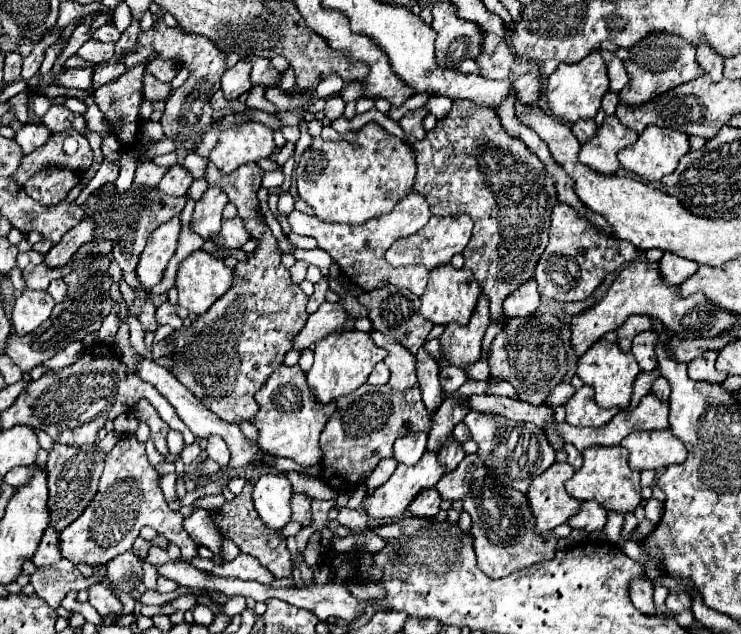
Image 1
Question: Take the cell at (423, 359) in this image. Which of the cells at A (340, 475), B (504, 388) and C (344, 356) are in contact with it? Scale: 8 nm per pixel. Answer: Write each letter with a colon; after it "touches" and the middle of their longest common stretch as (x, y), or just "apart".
A: touches (422, 399)
B: apart
C: apart

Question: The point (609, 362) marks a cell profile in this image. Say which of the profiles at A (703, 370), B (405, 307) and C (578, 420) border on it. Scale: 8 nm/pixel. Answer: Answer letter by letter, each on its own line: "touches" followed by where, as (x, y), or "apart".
A: apart
B: apart
C: touches (597, 402)

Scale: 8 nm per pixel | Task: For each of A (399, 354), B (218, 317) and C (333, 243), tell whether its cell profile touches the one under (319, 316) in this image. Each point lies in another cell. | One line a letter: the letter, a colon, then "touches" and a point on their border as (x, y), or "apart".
A: apart
B: touches (299, 331)
C: apart

